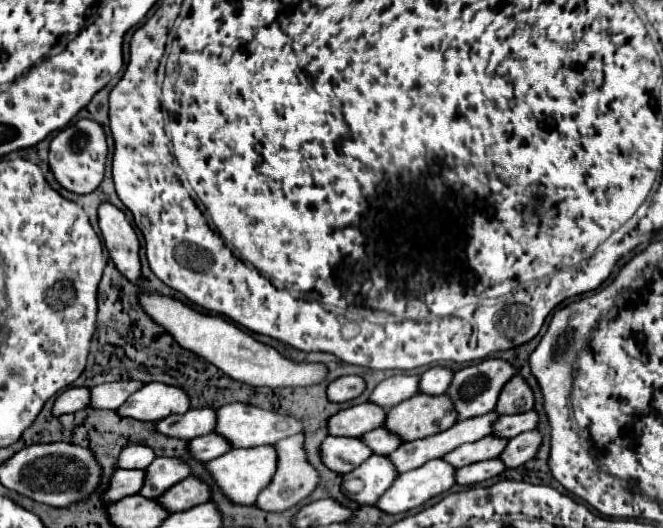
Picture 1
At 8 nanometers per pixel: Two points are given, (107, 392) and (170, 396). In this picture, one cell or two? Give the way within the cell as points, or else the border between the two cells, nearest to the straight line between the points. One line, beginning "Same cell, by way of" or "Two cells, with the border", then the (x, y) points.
Two cells, with the border (117, 410), (126, 402), (126, 399), (128, 399), (130, 395), (133, 395), (136, 391), (139, 391), (142, 387), (144, 387), (146, 383)

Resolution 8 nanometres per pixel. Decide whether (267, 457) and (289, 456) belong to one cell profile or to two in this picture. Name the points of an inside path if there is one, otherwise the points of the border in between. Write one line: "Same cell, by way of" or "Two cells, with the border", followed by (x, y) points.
Two cells, with the border (256, 504), (260, 493), (265, 488), (268, 488), (276, 474), (279, 455), (275, 444)

